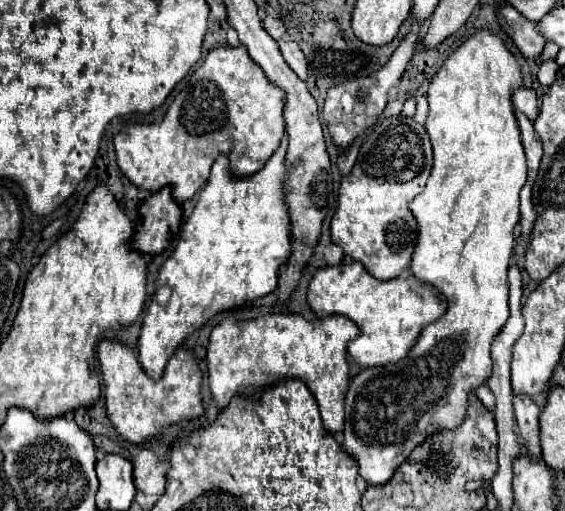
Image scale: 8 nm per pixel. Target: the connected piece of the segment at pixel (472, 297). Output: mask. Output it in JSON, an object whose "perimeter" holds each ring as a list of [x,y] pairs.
{"perimeter":[[[480,30],[476,32],[470,40],[466,40],[446,62],[444,66],[436,72],[436,76],[432,78],[430,86],[428,86],[428,104],[430,104],[430,112],[428,112],[428,120],[426,120],[426,132],[428,138],[432,142],[432,150],[434,150],[434,164],[432,164],[432,172],[428,178],[428,186],[422,194],[418,194],[410,204],[410,212],[414,214],[416,222],[418,222],[418,238],[416,238],[416,246],[414,246],[414,254],[410,260],[410,270],[412,274],[420,280],[426,282],[430,286],[434,286],[444,298],[446,298],[446,314],[428,324],[422,330],[422,336],[416,340],[416,344],[410,348],[408,356],[398,362],[398,364],[386,364],[386,366],[374,366],[374,368],[364,368],[360,370],[348,386],[346,398],[344,398],[344,412],[346,412],[346,424],[344,424],[344,450],[346,454],[354,456],[358,460],[358,472],[360,476],[372,484],[372,486],[380,486],[386,484],[394,472],[398,470],[398,466],[408,460],[410,452],[420,446],[428,436],[432,436],[434,432],[442,432],[442,430],[456,430],[464,416],[466,416],[466,408],[468,408],[468,394],[474,392],[478,386],[482,386],[490,372],[492,372],[492,360],[490,360],[490,344],[494,340],[494,336],[500,332],[500,328],[504,328],[506,320],[508,320],[508,266],[510,266],[510,258],[512,258],[512,250],[514,250],[514,228],[520,220],[520,200],[518,194],[526,182],[526,156],[524,156],[524,148],[520,142],[520,132],[518,132],[518,122],[514,116],[514,104],[512,104],[512,92],[516,88],[522,86],[522,72],[518,62],[514,60],[514,56],[510,54],[510,50],[504,46],[504,42],[488,32],[488,30]]]}

